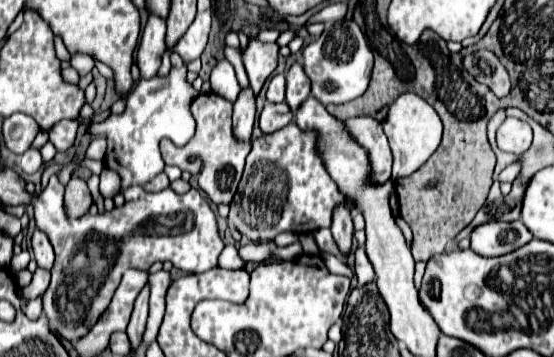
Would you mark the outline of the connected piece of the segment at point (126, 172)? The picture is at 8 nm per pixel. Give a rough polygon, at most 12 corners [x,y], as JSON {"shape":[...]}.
{"shape":[[187,68],[139,80],[123,114],[91,124],[123,194],[163,172],[161,138],[185,146],[199,94]]}

